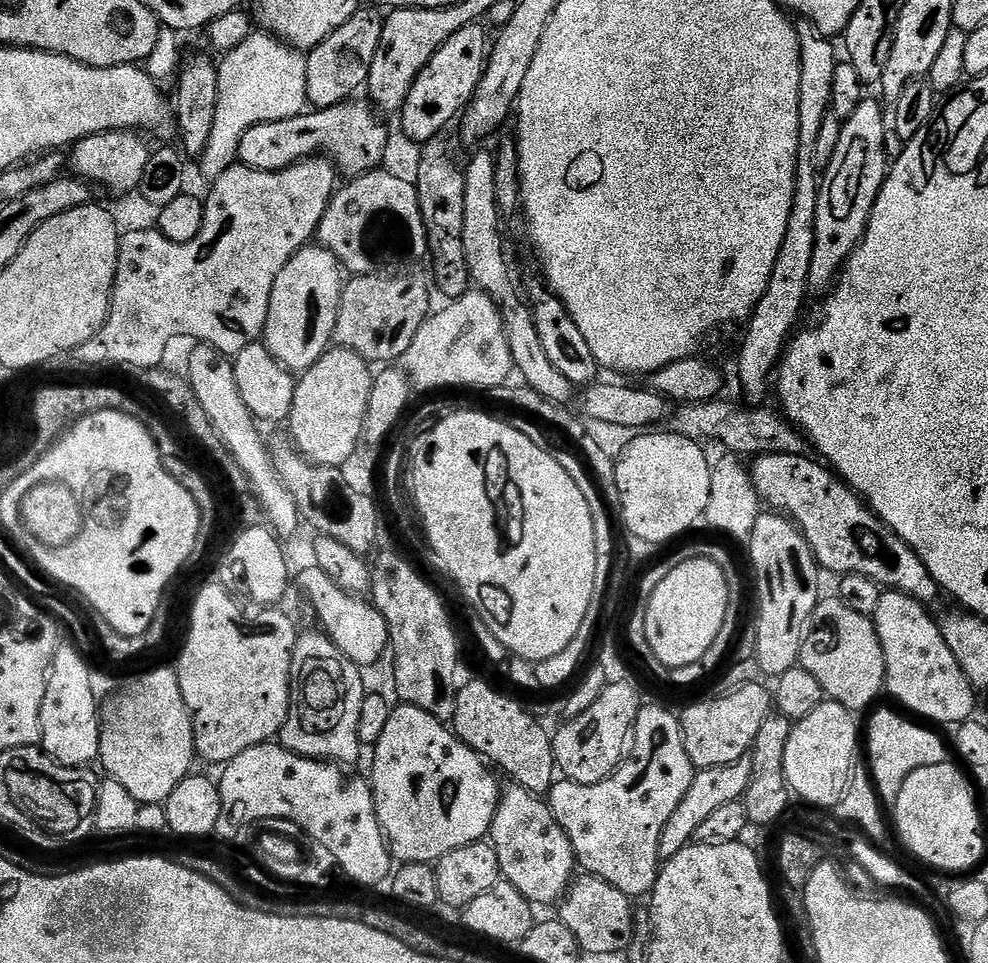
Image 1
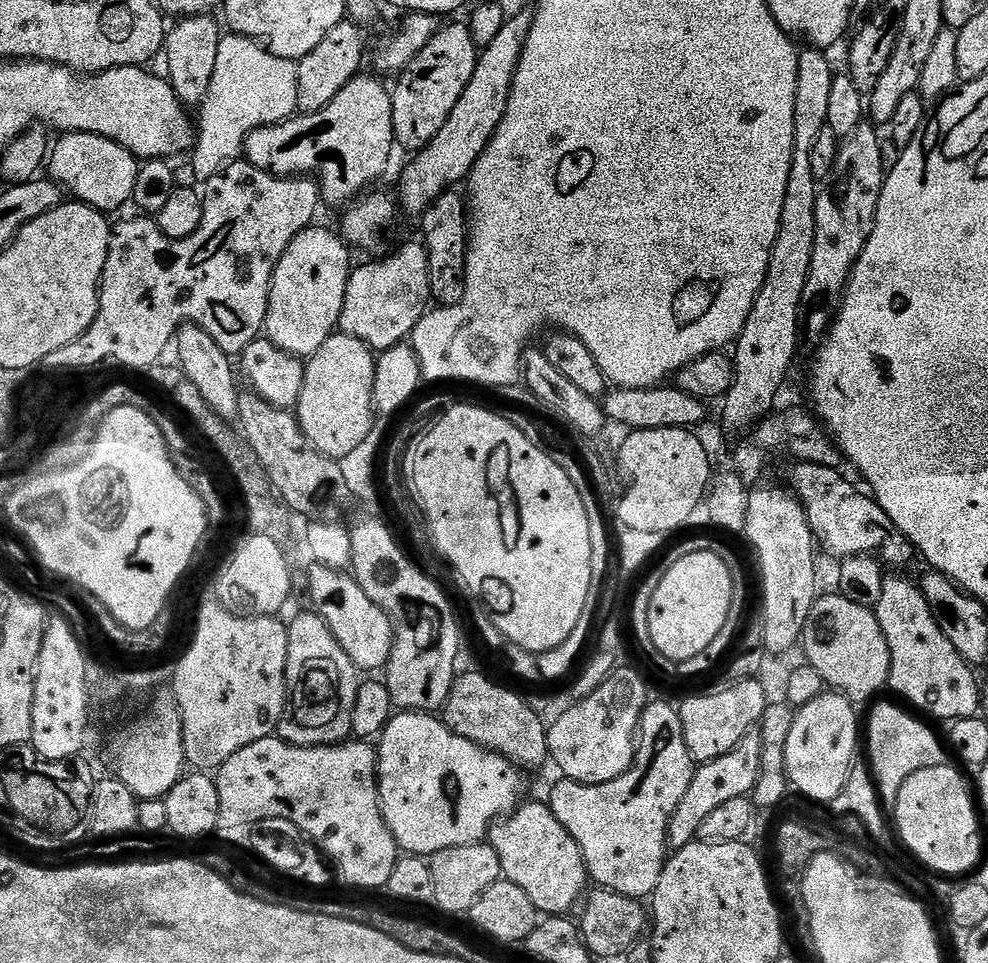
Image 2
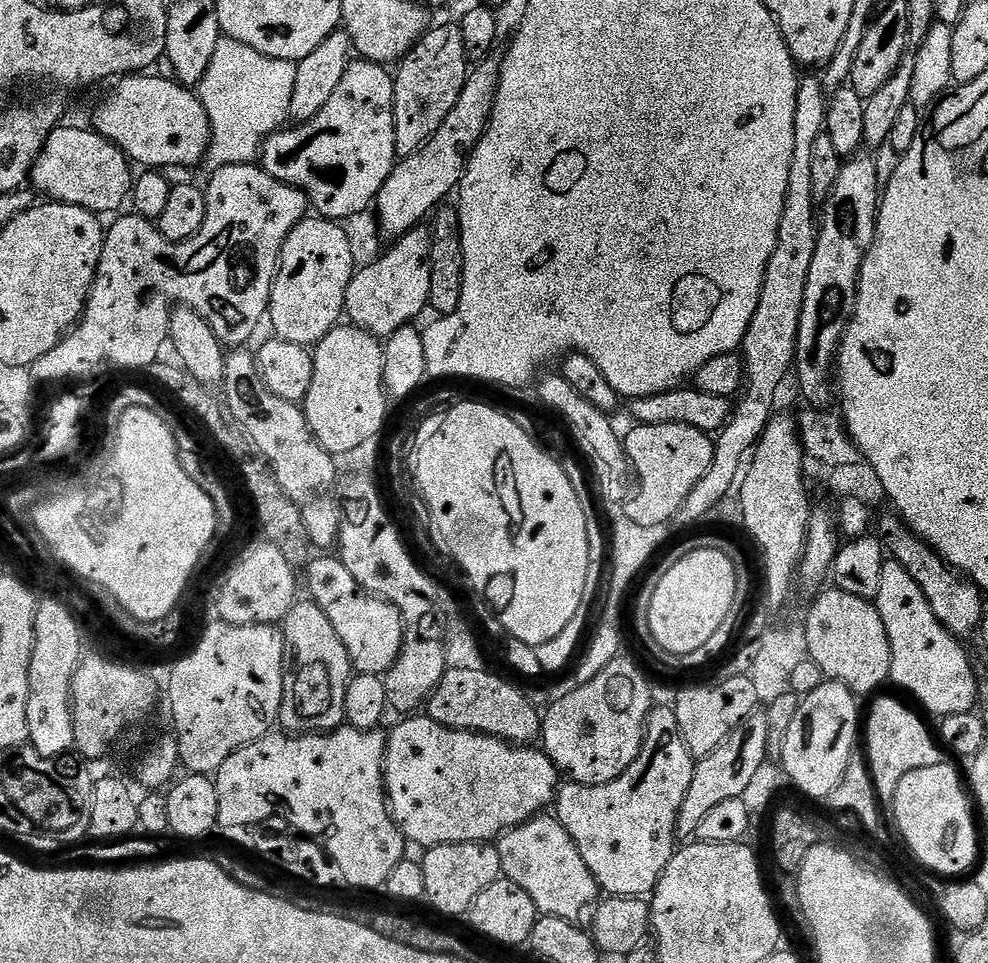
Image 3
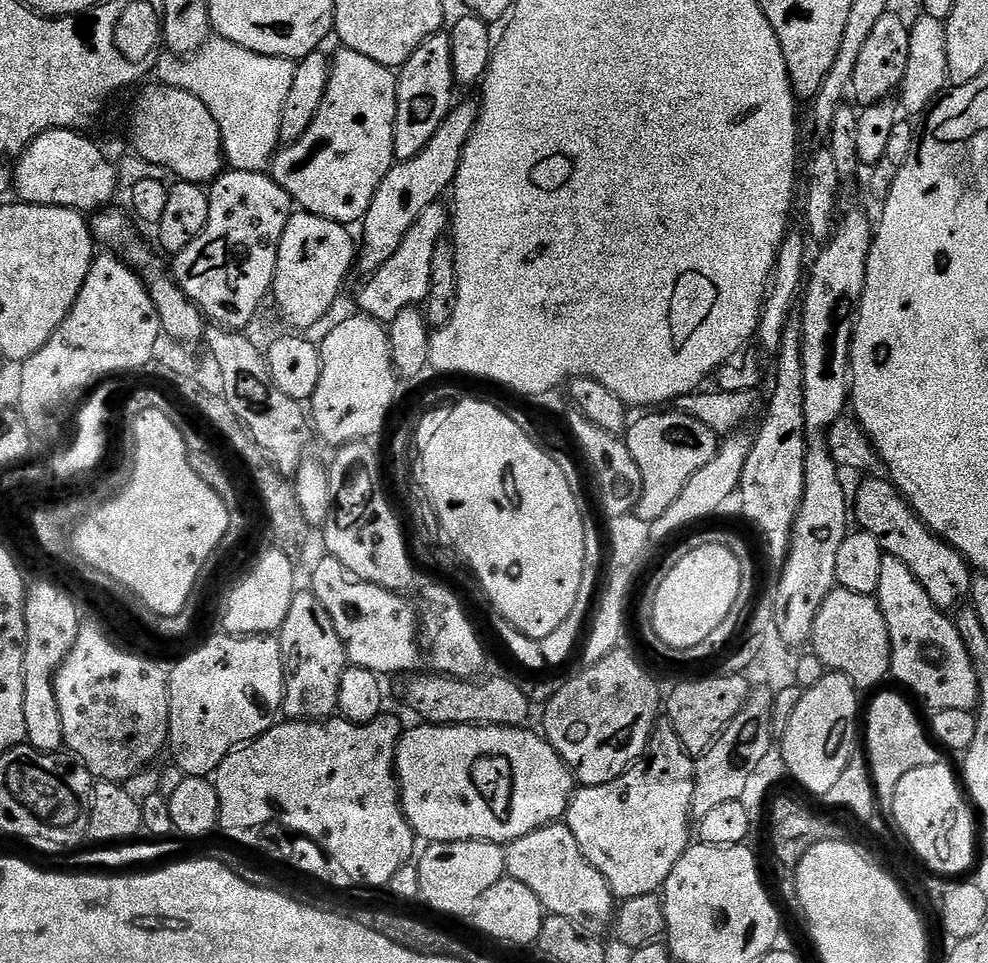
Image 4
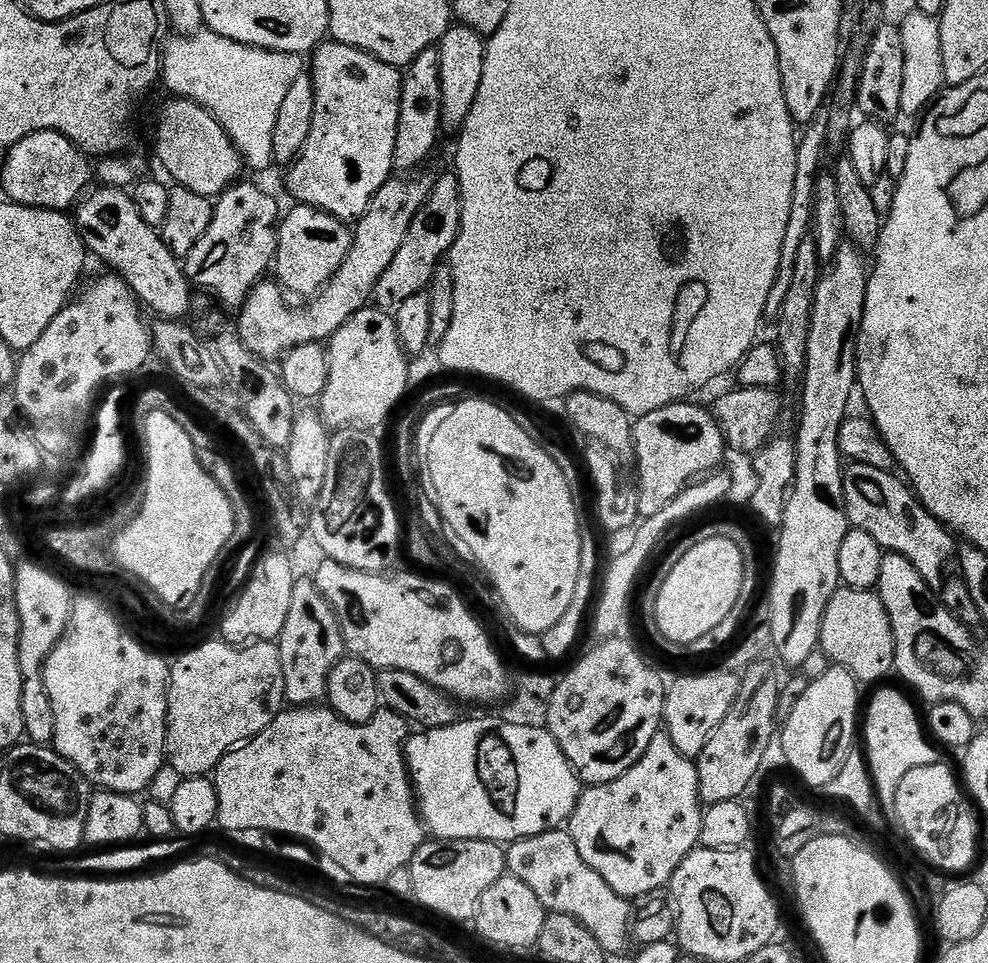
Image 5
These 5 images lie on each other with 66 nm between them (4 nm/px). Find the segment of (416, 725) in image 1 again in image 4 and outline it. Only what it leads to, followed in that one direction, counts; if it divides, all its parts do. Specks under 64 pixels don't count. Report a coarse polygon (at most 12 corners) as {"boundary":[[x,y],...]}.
{"boundary":[[417,723],[396,742],[421,841],[507,846],[574,777],[539,731]]}

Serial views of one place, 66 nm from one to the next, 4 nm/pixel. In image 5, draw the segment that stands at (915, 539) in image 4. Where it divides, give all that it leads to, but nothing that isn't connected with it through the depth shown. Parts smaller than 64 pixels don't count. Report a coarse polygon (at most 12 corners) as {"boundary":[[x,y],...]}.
{"boundary":[[849,463],[851,527],[943,585],[957,537],[899,475]]}

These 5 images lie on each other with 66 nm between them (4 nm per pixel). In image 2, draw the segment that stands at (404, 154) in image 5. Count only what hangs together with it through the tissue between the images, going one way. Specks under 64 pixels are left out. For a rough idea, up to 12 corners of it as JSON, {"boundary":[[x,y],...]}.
{"boundary":[[445,23],[391,89],[396,144],[446,126],[474,78],[467,23]]}

